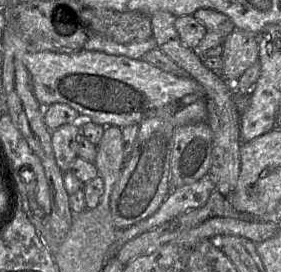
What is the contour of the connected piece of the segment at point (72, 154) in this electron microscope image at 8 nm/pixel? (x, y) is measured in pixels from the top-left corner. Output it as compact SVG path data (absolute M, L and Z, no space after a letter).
M81 122L63 125L52 131L52 147L56 163L63 173L70 170L77 155L77 138Z

